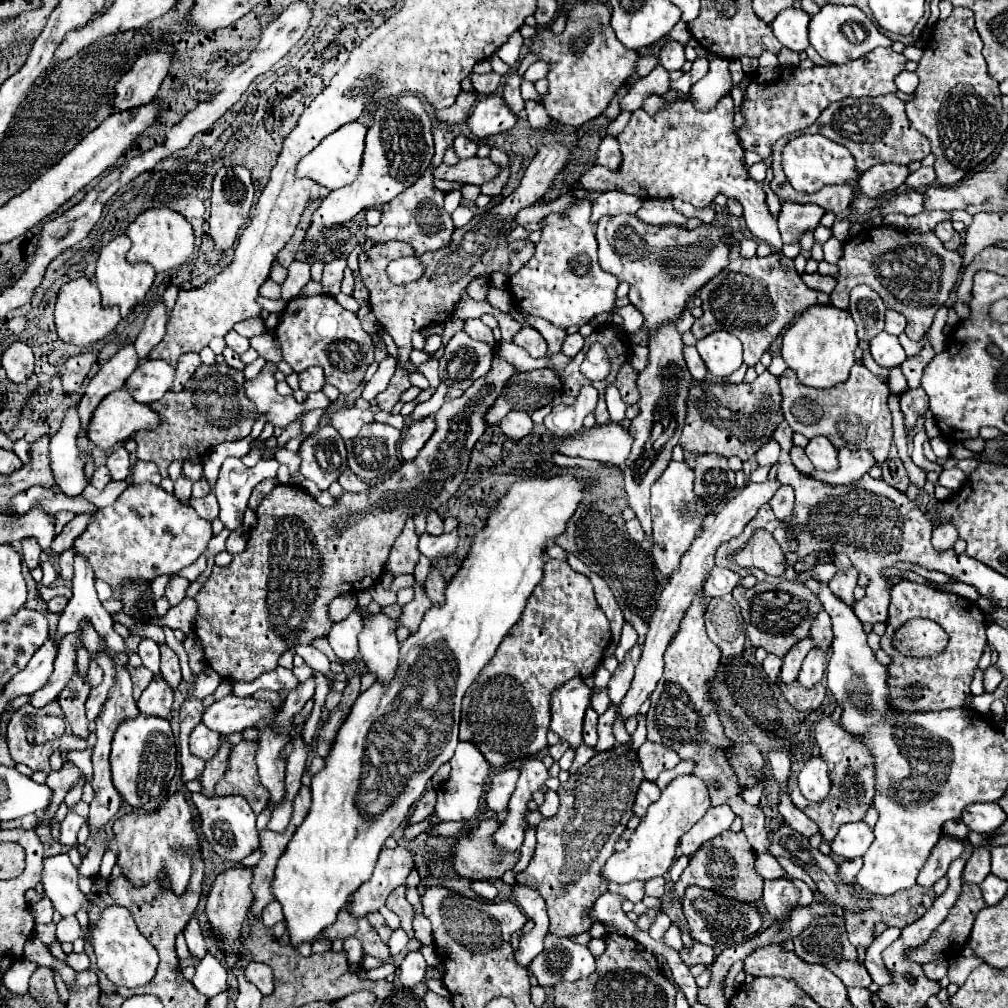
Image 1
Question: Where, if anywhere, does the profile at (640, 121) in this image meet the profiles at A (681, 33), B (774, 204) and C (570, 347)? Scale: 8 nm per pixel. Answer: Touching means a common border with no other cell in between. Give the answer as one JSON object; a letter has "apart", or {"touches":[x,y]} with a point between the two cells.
{"A":"apart","B":{"touches":[768,205]},"C":"apart"}

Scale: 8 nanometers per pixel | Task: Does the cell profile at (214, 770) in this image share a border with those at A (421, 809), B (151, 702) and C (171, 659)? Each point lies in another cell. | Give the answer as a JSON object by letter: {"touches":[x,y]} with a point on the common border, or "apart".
{"A":"apart","B":"apart","C":"apart"}

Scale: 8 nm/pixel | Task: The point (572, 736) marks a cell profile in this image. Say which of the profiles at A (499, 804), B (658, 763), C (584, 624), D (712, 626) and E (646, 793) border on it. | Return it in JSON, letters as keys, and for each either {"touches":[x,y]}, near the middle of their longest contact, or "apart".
{"A":"apart","B":"apart","C":{"touches":[553,690]},"D":"apart","E":"apart"}

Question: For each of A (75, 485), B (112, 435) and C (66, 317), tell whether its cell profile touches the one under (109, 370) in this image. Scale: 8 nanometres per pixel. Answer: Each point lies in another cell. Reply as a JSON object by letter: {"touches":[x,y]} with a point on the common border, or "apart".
{"A":{"touches":[79,416]},"B":{"touches":[98,405]},"C":"apart"}

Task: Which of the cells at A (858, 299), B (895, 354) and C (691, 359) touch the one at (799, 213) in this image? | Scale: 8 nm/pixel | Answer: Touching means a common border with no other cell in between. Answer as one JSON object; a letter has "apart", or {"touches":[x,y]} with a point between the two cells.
{"A":"apart","B":"apart","C":"apart"}

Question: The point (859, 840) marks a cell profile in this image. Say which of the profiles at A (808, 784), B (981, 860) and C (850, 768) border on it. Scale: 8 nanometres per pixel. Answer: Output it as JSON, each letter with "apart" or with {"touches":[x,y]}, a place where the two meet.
{"A":"apart","B":"apart","C":{"touches":[841,826]}}

